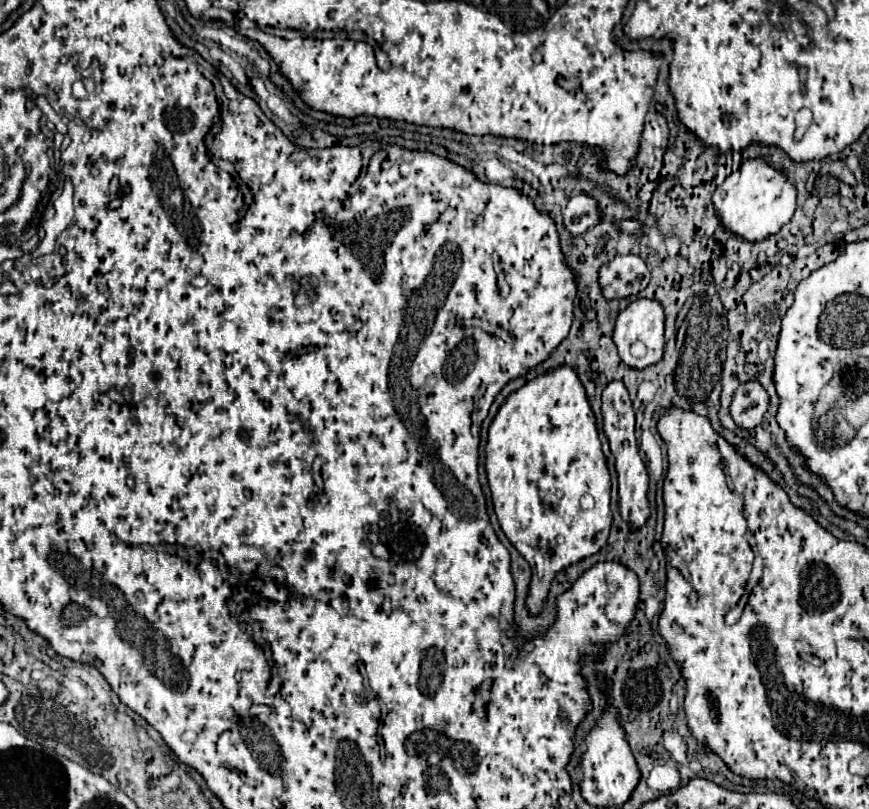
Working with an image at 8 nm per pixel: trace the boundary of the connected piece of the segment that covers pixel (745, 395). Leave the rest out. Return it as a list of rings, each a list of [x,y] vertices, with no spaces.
[[[748,381],[748,383],[742,383],[734,393],[730,411],[734,421],[740,427],[752,429],[762,423],[762,417],[768,411],[768,405],[770,405],[770,397],[766,389],[758,381]]]

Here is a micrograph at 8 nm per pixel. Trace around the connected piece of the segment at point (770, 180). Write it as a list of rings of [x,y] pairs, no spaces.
[[[762,157],[742,161],[738,175],[738,181],[724,181],[724,185],[720,185],[712,197],[722,223],[728,227],[728,231],[736,231],[736,235],[746,241],[762,241],[764,237],[778,233],[796,211],[794,183]]]

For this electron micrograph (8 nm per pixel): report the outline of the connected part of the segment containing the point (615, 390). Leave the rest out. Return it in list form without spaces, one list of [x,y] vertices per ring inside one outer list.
[[[610,381],[602,393],[602,417],[604,417],[604,433],[610,441],[612,455],[616,459],[616,472],[618,475],[618,509],[624,520],[632,525],[640,527],[650,517],[650,504],[648,493],[648,471],[644,467],[644,461],[638,451],[638,441],[634,437],[634,409],[632,401],[628,397],[628,389],[622,381]]]

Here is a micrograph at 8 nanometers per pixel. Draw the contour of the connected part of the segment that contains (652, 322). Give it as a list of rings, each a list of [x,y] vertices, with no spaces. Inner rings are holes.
[[[634,299],[620,315],[616,321],[616,329],[614,329],[614,343],[618,345],[618,353],[622,357],[622,361],[634,369],[644,369],[648,365],[654,365],[662,359],[664,353],[664,309],[660,305],[660,301],[656,299]],[[632,343],[644,343],[646,345],[646,355],[642,357],[634,357],[630,347]]]

